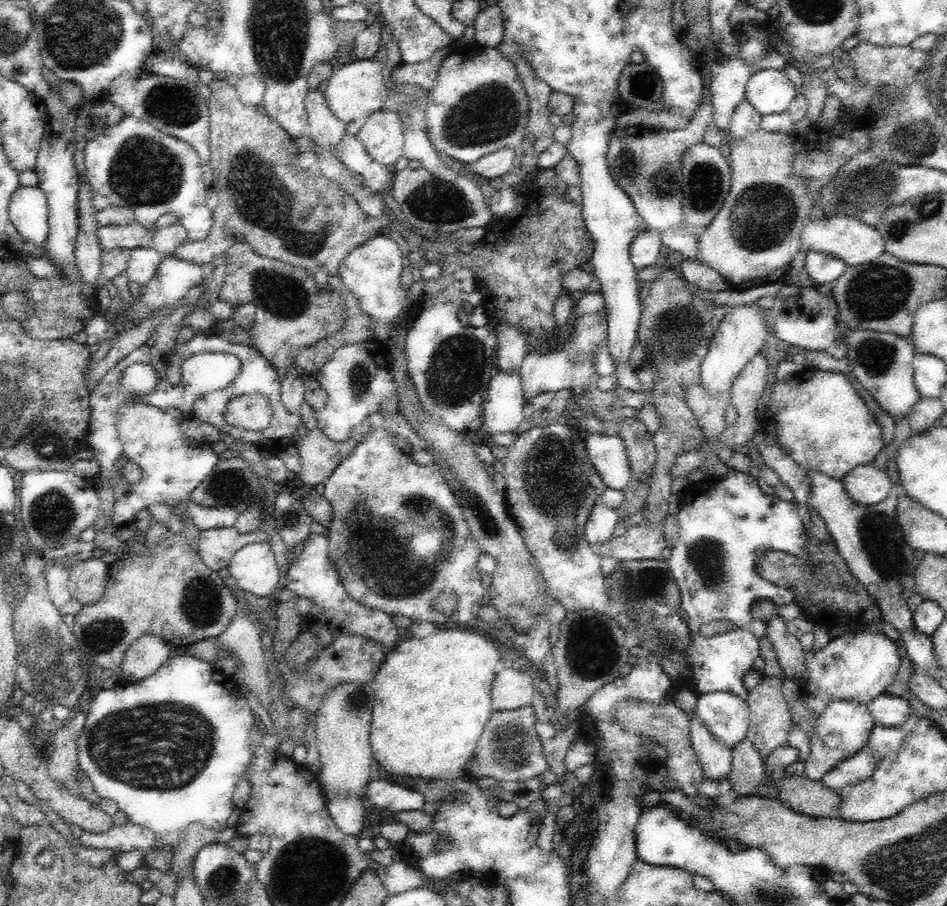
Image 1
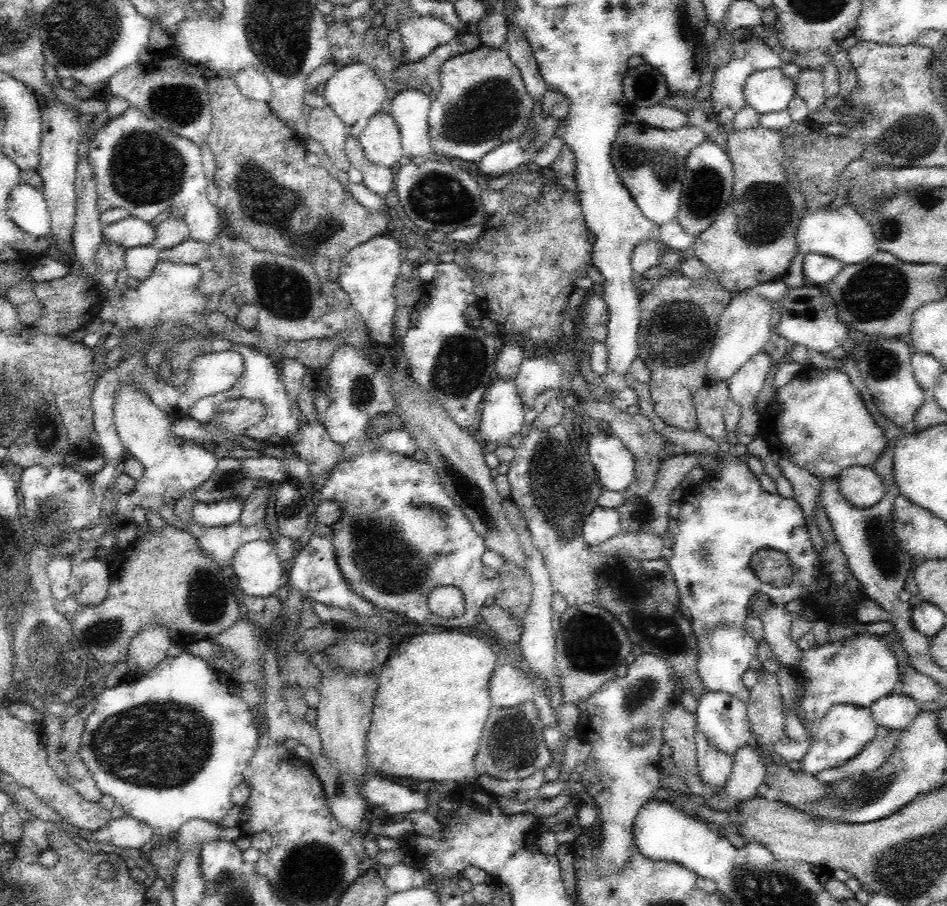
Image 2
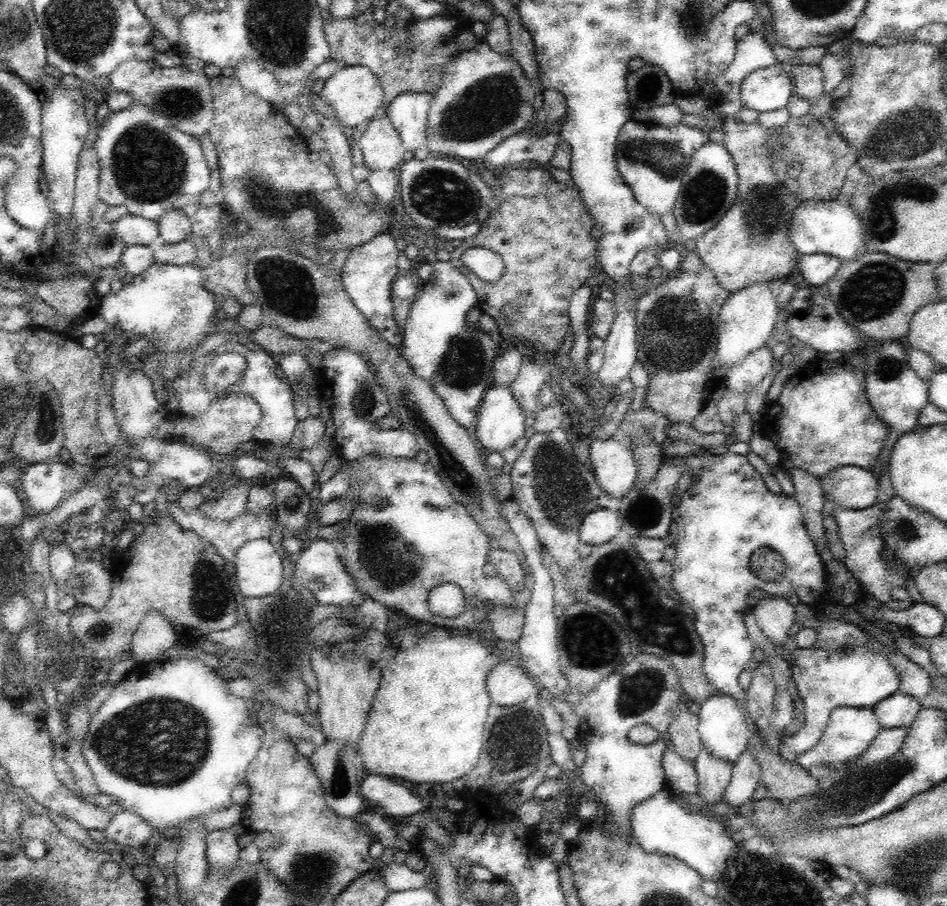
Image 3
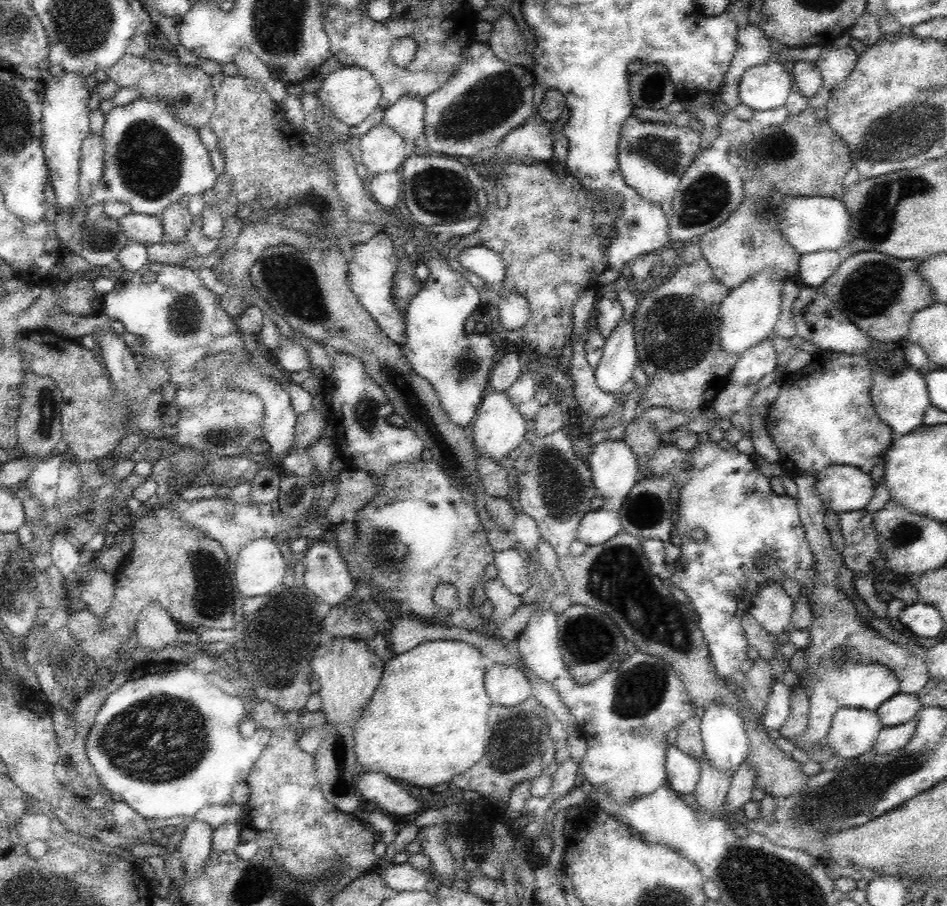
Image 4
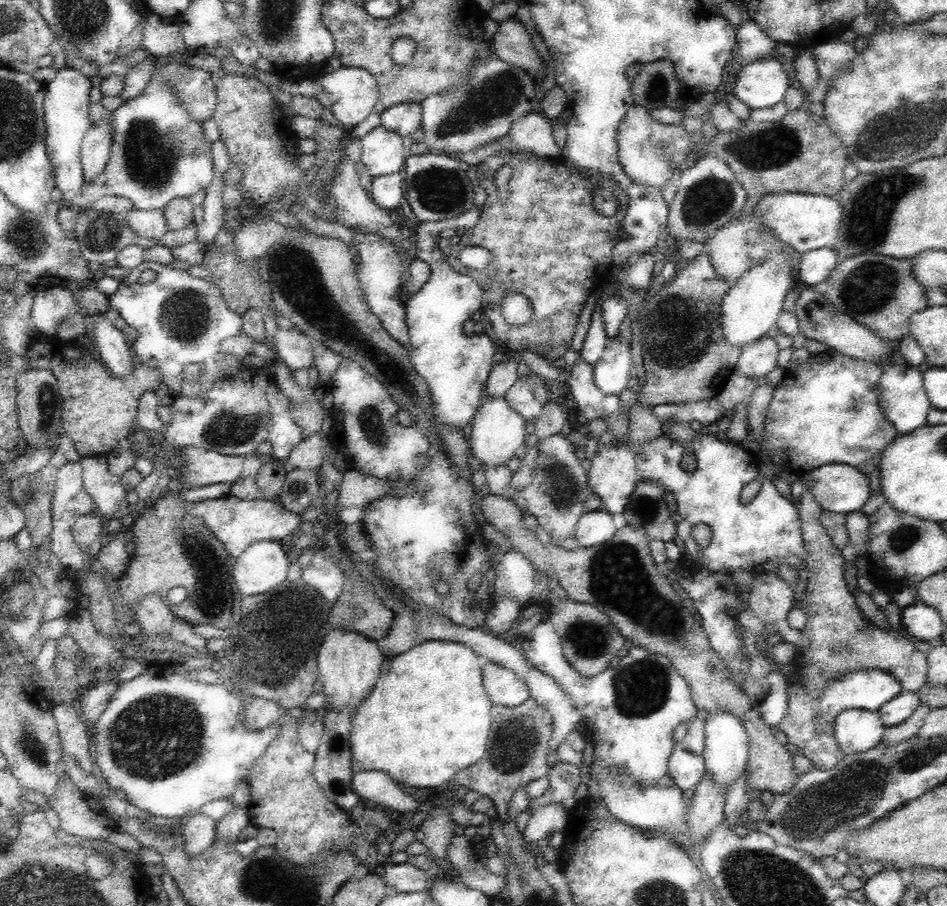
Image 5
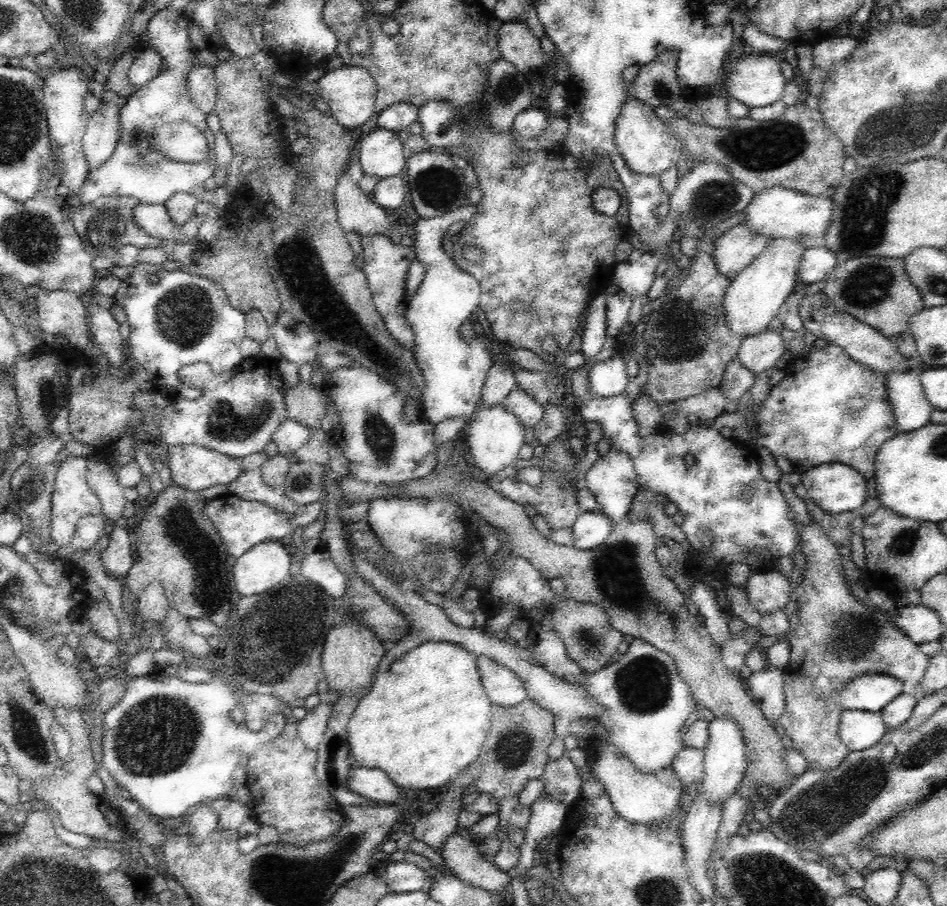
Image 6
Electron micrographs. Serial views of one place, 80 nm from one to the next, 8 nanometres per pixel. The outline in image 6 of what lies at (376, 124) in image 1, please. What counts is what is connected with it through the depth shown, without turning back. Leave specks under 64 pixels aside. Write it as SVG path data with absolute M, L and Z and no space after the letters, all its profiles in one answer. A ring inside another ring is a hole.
M377 128L360 140L359 161L364 174L380 178L404 174L407 158L399 134Z

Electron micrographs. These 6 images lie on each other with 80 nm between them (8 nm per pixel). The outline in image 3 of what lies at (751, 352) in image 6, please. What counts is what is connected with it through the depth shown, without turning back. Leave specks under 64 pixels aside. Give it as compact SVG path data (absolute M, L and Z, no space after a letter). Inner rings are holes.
M768 346L758 348L744 361L730 367L725 376L725 387L734 393L748 393L764 379L764 377L778 366Z

